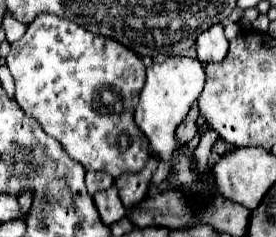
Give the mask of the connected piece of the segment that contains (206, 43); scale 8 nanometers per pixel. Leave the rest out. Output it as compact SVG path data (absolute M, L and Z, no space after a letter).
M212 25L196 39L196 57L200 63L220 63L228 53L228 39L224 35L224 27Z

